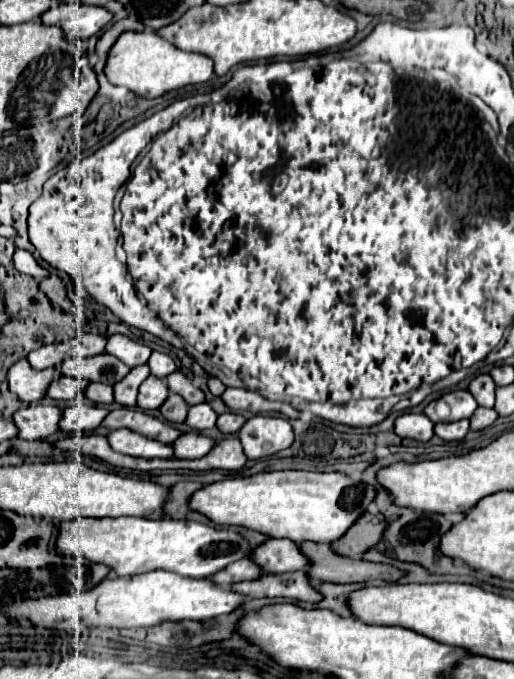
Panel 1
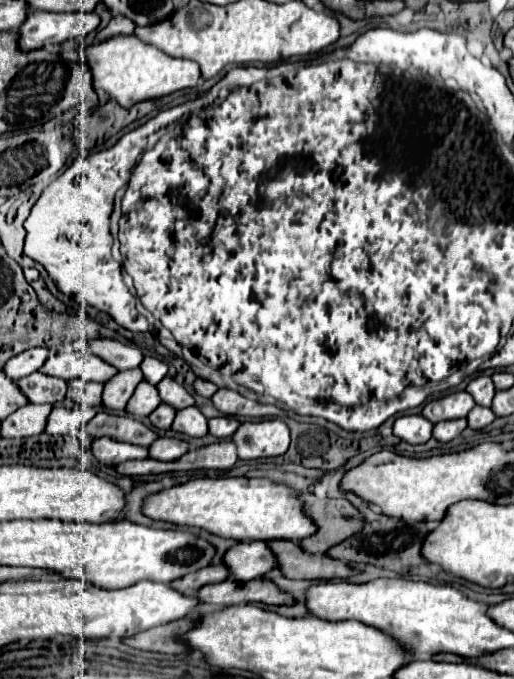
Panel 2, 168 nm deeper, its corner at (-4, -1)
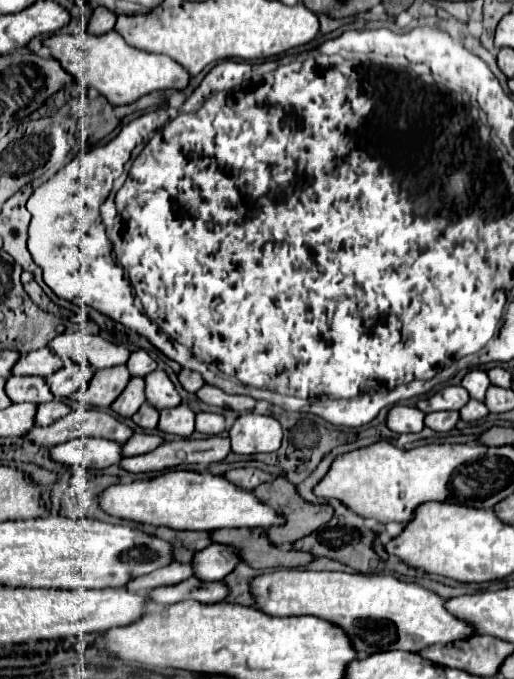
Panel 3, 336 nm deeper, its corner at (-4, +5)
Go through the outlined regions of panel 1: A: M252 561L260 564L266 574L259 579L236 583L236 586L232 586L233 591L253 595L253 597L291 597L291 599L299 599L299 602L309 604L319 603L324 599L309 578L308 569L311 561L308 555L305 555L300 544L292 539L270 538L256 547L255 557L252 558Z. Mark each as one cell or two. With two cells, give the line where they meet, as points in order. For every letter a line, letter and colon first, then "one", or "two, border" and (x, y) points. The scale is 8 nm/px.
A: two, border (307, 572), (301, 569), (266, 573)

